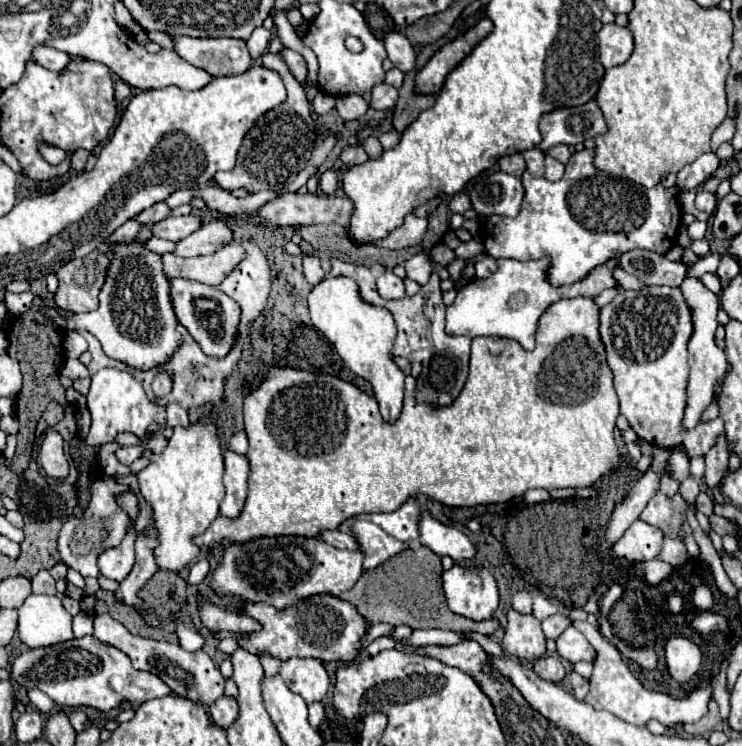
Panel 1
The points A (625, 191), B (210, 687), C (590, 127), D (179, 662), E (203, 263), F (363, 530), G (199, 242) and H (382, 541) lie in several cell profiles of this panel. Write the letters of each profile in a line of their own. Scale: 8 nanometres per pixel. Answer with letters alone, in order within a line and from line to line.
A
B D
C
E
F H
G

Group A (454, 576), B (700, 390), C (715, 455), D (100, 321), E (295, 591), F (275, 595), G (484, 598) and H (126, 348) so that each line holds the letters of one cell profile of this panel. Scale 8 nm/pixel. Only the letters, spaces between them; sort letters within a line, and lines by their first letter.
A G
B
C
D H
E F

